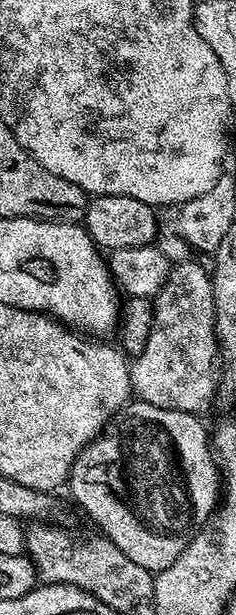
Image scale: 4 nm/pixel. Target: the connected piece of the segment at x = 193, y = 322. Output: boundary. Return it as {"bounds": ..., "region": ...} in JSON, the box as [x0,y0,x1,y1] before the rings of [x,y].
{"bounds":[130,260,220,413],"region":[[[191,260],[185,261],[184,264],[176,263],[163,289],[154,297],[153,305],[155,317],[148,341],[138,356],[130,361],[132,393],[138,399],[153,406],[161,406],[165,410],[202,413],[202,408],[215,394],[217,372],[211,367],[214,366],[215,360],[217,364],[217,357],[220,355],[215,334],[215,299],[208,269],[204,265],[202,268],[201,265],[194,264]]]}

